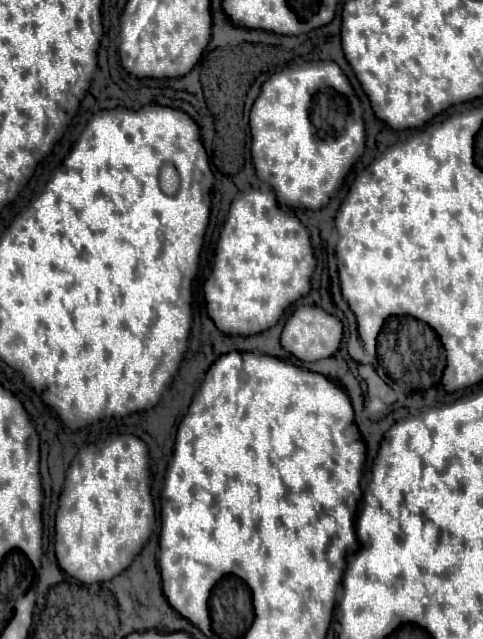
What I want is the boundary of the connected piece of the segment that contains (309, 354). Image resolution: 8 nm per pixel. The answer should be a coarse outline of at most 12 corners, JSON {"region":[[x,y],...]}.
{"region":[[315,305],[285,323],[281,345],[301,361],[331,357],[343,323]]}

